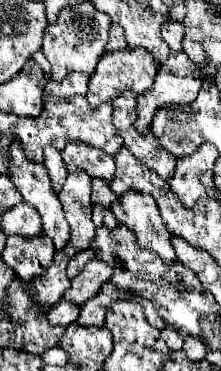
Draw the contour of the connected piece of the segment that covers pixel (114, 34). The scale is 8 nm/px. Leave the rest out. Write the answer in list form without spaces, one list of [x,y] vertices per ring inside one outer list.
[[[113,24],[111,26],[111,32],[109,32],[109,42],[107,42],[107,52],[113,52],[113,50],[125,50],[127,48],[127,42],[125,42],[125,36],[123,36],[123,28],[119,24]]]

